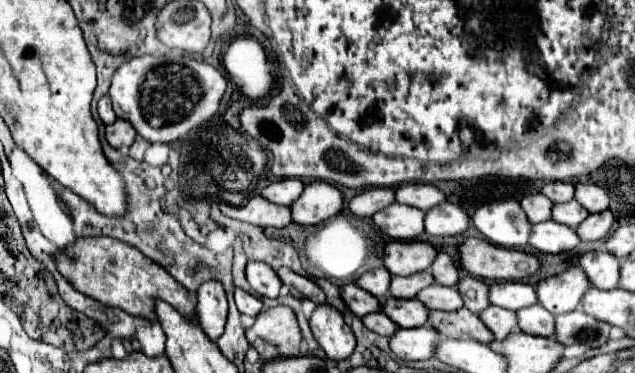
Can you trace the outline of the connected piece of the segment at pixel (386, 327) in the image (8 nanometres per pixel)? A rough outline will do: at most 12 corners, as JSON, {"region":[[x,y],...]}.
{"region":[[384,313],[362,317],[370,331],[392,337],[400,327]]}

